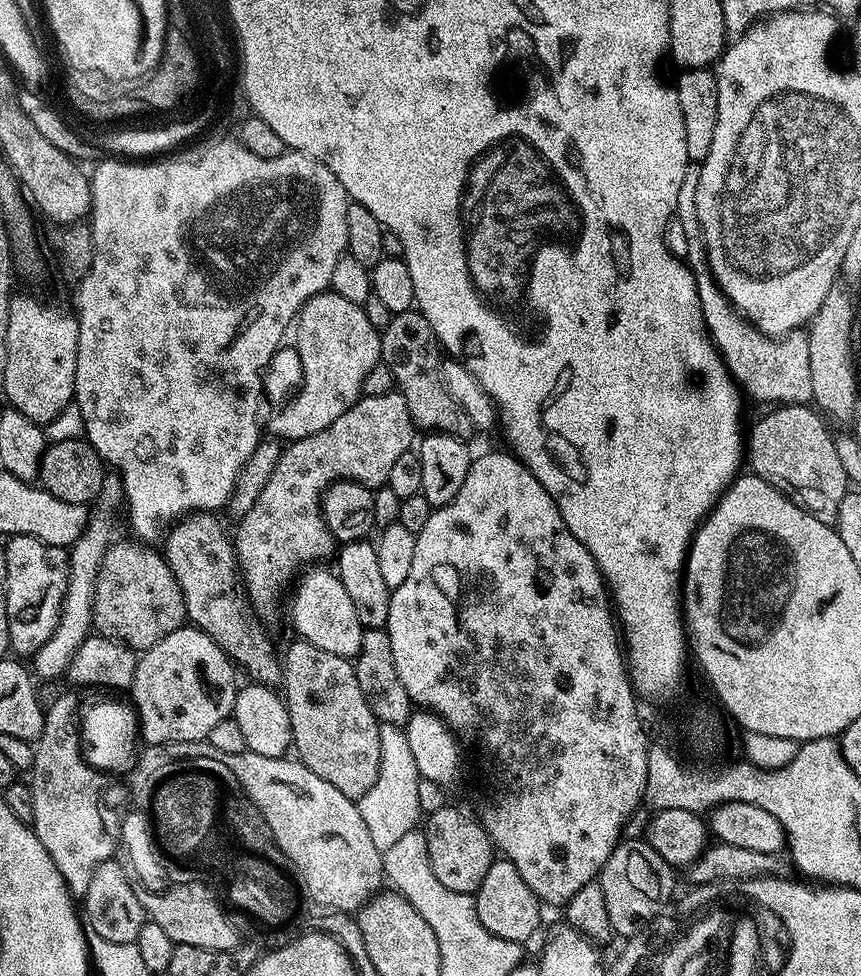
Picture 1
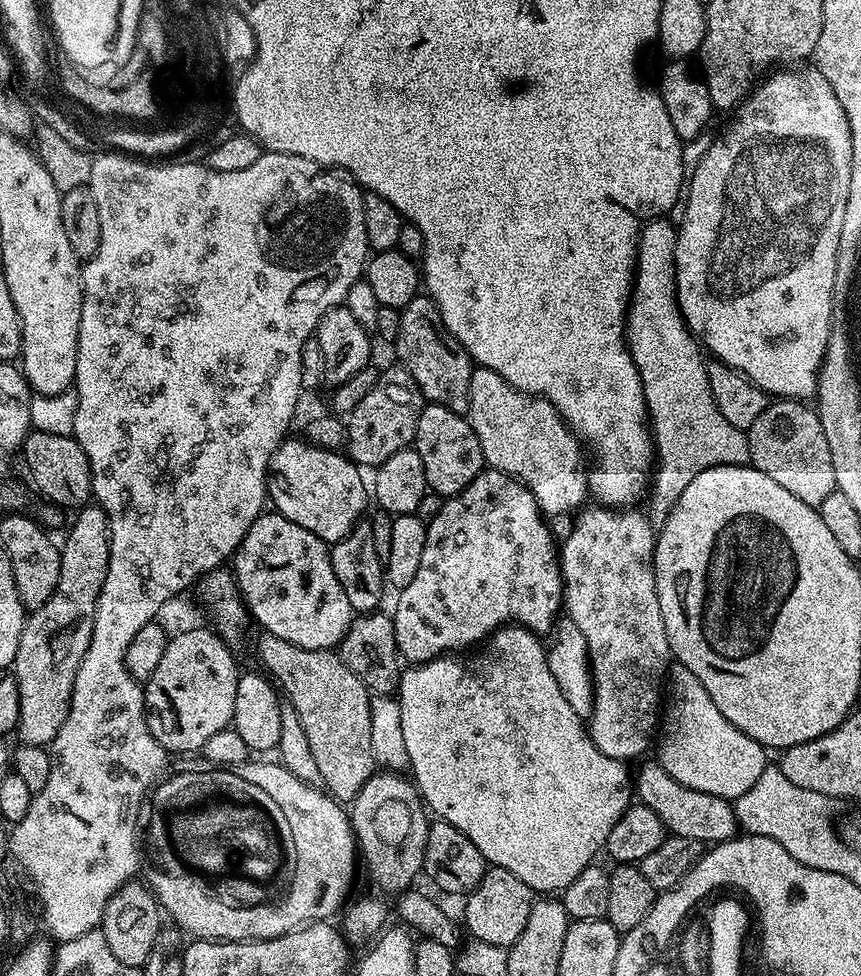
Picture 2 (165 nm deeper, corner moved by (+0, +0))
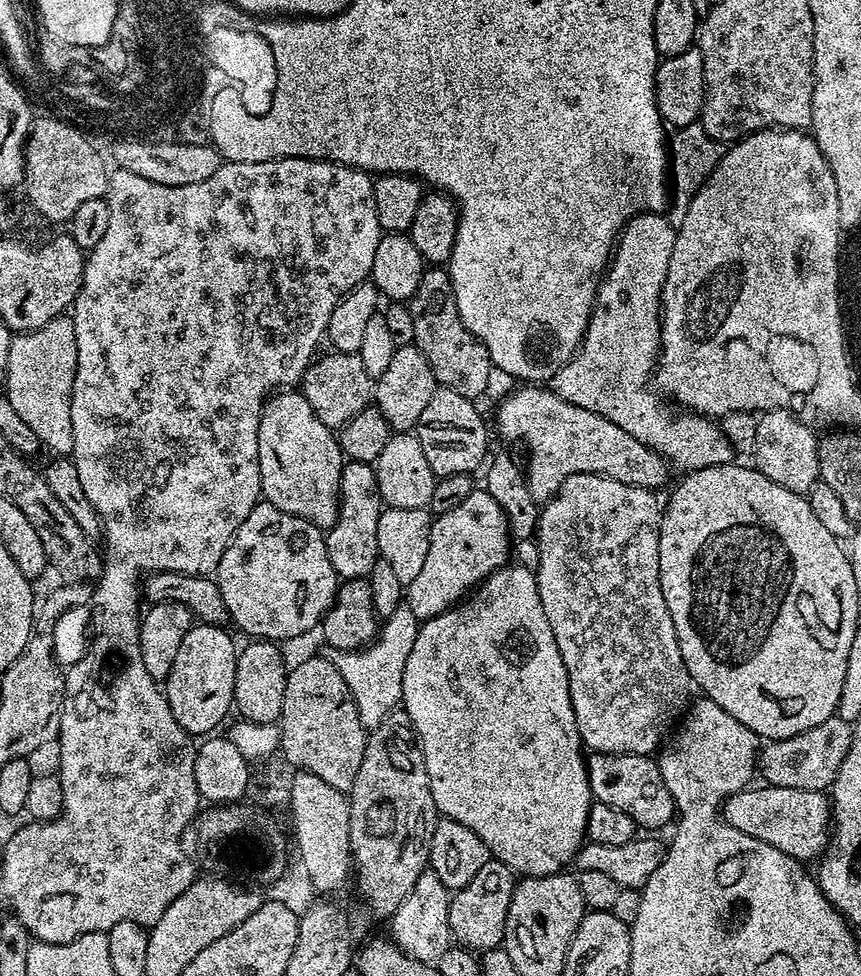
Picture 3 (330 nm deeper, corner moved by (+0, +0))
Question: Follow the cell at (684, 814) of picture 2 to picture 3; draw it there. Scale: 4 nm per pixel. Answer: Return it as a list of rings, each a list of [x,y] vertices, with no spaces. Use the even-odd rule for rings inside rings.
[[[592,752],[586,763],[590,790],[599,803],[614,806],[614,810],[622,810],[622,814],[630,814],[630,818],[634,818],[641,829],[664,828],[668,823],[673,823],[672,795],[666,790],[659,763],[652,756]]]

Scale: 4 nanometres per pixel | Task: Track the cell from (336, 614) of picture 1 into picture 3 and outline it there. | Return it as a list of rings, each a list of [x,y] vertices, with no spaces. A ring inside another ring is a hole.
[[[257,502],[254,510],[250,510],[250,514],[246,514],[246,522],[242,522],[242,526],[238,526],[234,538],[228,543],[226,554],[222,554],[222,562],[216,567],[214,573],[216,585],[220,587],[220,593],[222,594],[222,602],[228,611],[229,621],[231,621],[233,625],[236,623],[237,626],[248,635],[248,638],[259,638],[273,642],[292,640],[295,636],[304,636],[315,624],[317,627],[317,625],[323,621],[333,600],[336,599],[336,590],[338,587],[338,577],[334,566],[330,566],[330,558],[326,554],[326,542],[324,538],[325,533],[321,531],[321,529],[315,528],[310,522],[306,522],[294,514],[286,514],[286,510],[278,510],[278,506],[274,506],[273,504]]]

